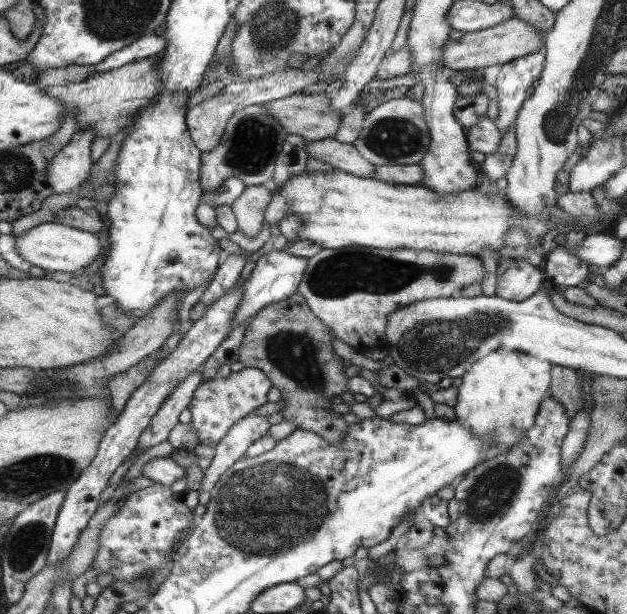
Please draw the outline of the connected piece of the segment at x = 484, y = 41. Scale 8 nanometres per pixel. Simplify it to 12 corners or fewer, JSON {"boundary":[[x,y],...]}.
{"boundary":[[511,17],[443,44],[443,67],[481,71],[541,50],[546,33]]}

